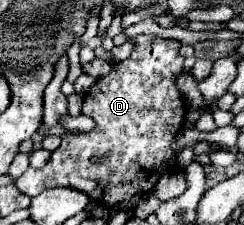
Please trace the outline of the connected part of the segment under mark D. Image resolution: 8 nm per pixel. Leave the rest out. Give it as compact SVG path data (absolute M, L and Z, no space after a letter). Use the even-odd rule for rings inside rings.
M146 34L132 36L130 40L134 44L132 54L124 62L114 64L110 74L98 78L94 86L88 90L88 94L84 96L82 114L90 116L96 126L90 132L76 132L76 134L64 132L62 144L52 152L48 164L40 170L26 170L16 180L16 186L24 194L36 196L38 192L48 188L74 188L84 192L90 200L96 200L108 208L116 208L128 204L134 194L150 194L156 182L164 174L176 172L174 166L178 164L180 152L174 148L174 142L184 126L184 116L186 116L186 104L182 100L180 90L176 88L176 78L182 74L182 64L184 64L184 58L178 54L180 42L172 38L146 36ZM94 156L104 158L104 162L94 164L90 160Z

